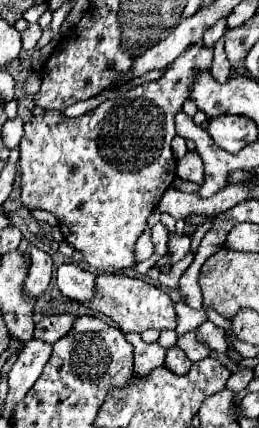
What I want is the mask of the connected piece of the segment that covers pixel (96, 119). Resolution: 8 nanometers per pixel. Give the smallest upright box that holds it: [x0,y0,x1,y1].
[20,43,212,271]

